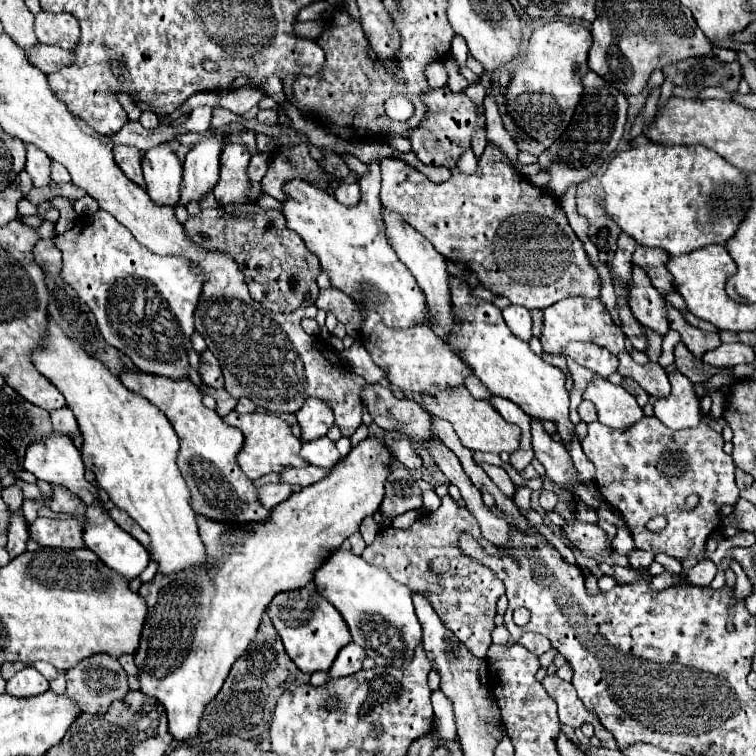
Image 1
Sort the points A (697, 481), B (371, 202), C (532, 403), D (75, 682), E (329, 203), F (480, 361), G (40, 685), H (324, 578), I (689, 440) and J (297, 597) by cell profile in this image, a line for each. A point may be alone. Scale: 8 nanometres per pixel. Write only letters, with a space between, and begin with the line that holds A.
A I
B E
C F
D
G
H
J

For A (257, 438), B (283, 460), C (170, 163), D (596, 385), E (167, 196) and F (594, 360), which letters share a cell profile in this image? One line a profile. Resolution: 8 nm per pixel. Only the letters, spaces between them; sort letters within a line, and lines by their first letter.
A B
C E
D
F

